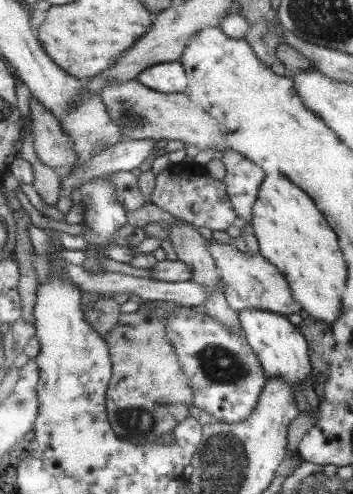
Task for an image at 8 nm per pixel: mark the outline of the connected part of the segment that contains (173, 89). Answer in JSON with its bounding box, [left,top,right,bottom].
[138,60,189,94]

